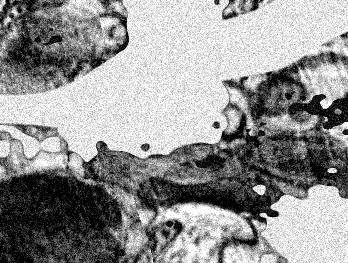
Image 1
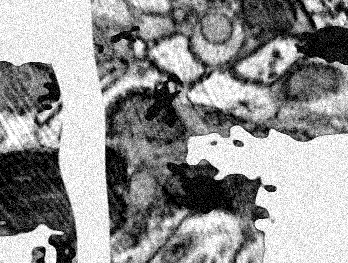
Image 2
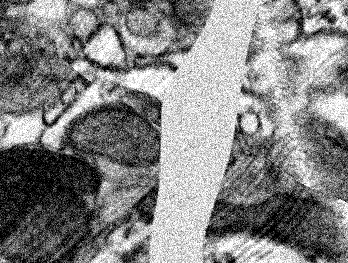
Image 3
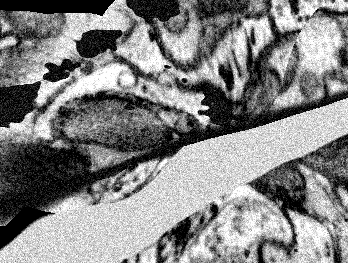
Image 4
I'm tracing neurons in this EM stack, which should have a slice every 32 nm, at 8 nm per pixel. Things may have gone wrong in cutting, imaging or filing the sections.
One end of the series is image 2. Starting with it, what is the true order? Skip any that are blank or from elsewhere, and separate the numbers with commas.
2, 3, 1, 4

